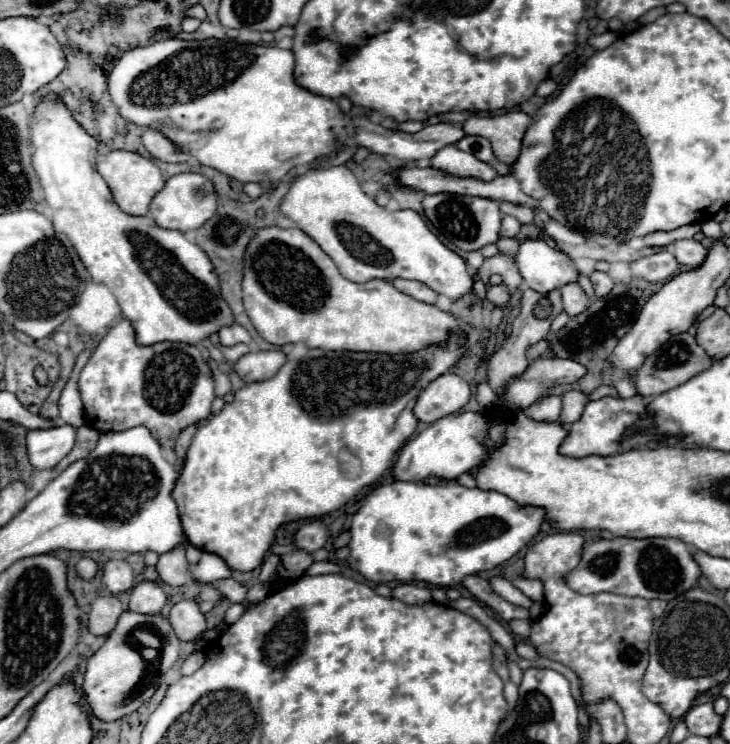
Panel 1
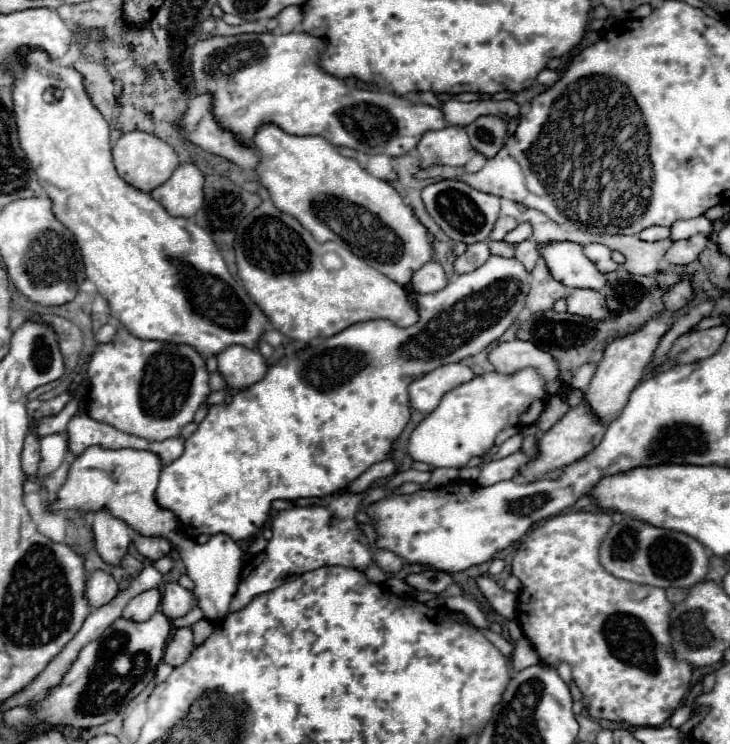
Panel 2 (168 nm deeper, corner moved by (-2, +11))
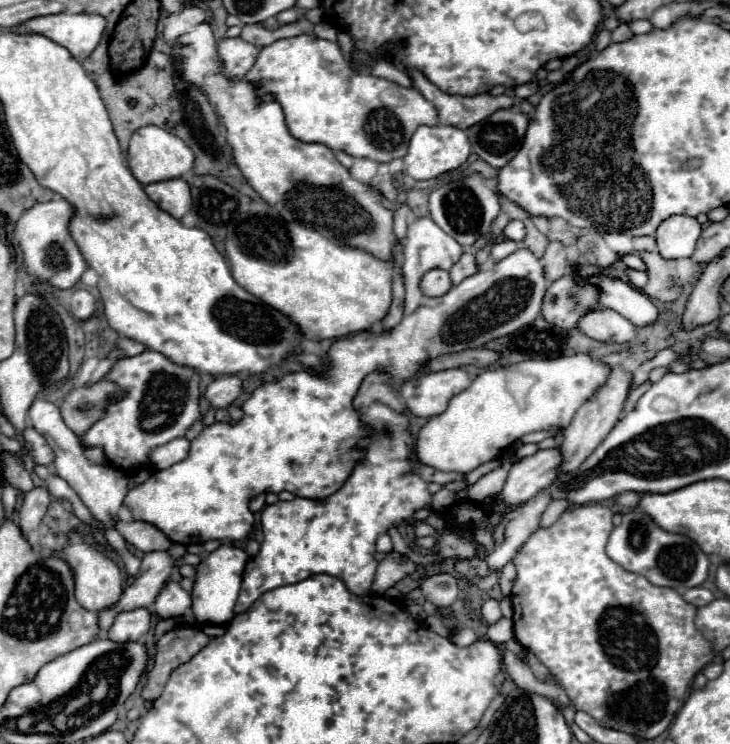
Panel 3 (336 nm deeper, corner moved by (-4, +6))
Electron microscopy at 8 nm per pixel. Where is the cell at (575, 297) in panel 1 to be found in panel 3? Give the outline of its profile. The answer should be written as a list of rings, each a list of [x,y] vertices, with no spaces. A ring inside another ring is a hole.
[[[594,310],[586,314],[586,318],[582,318],[578,328],[586,336],[606,344],[626,344],[636,336],[636,326],[614,310]]]

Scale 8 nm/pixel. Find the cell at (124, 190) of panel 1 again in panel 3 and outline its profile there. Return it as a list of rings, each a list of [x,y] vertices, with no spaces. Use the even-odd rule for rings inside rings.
[[[142,126],[140,130],[134,132],[134,136],[130,140],[128,166],[130,166],[132,174],[136,176],[136,180],[146,186],[150,182],[172,180],[172,178],[180,178],[180,176],[188,174],[194,166],[194,154],[186,146],[186,142],[182,138],[178,138],[176,134],[172,134],[164,128],[158,128],[158,126]]]

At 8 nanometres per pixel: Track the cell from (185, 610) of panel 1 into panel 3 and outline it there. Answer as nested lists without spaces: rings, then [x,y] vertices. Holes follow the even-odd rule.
[[[166,582],[160,594],[156,596],[154,612],[160,618],[176,618],[186,614],[190,606],[192,606],[190,592],[186,592],[178,582]]]

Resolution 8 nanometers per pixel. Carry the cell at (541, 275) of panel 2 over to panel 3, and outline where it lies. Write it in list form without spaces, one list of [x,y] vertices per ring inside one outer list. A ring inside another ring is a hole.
[[[550,242],[542,256],[542,264],[546,266],[546,278],[550,282],[562,278],[562,274],[566,274],[566,270],[570,268],[570,260],[566,258],[566,246],[562,242]]]

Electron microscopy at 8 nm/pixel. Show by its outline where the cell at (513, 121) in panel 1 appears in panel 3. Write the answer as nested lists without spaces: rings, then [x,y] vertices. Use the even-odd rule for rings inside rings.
[[[408,70],[408,76],[412,78],[412,84],[424,94],[426,100],[430,100],[438,110],[440,124],[458,126],[462,130],[486,120],[490,114],[494,114],[500,108],[510,108],[514,100],[506,94],[492,96],[492,94],[476,94],[476,96],[452,96],[442,92],[438,86],[434,86],[422,72]]]

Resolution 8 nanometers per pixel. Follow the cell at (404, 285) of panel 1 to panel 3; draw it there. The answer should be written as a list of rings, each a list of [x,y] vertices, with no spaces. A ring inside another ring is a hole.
[[[434,268],[430,272],[424,274],[422,282],[420,282],[420,288],[426,296],[442,296],[450,290],[452,282],[450,282],[450,276],[446,270],[440,270],[440,268]]]

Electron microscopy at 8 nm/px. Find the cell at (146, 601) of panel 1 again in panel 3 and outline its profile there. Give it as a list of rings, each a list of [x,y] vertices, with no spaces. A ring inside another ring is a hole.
[[[138,608],[130,612],[120,612],[106,632],[112,642],[138,642],[150,628],[150,610]]]

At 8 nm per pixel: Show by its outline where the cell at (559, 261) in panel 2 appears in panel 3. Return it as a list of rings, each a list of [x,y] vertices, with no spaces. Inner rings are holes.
[[[586,278],[586,282],[598,284],[600,302],[604,308],[616,310],[628,318],[634,326],[652,326],[658,320],[658,310],[654,302],[638,288],[612,278]]]

